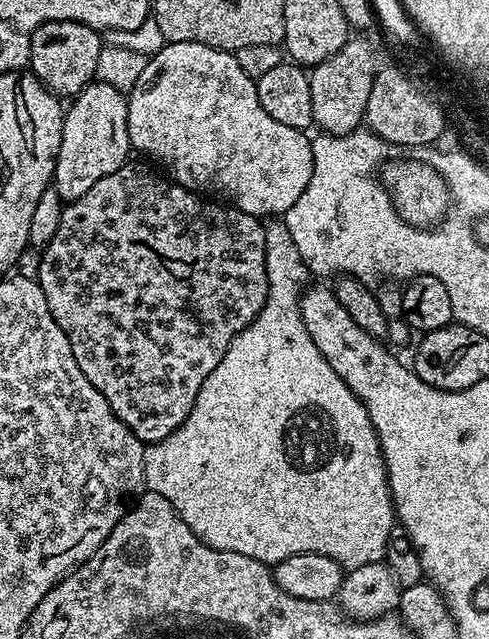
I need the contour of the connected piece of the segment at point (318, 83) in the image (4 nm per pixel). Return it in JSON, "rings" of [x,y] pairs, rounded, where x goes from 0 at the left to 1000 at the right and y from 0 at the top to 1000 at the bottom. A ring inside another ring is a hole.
{"rings":[[[718,59],[679,91],[640,102],[632,108],[638,135],[638,178],[642,194],[661,208],[701,213],[734,205],[748,185],[753,147],[761,147],[761,128],[769,111],[765,75],[748,63]]]}

